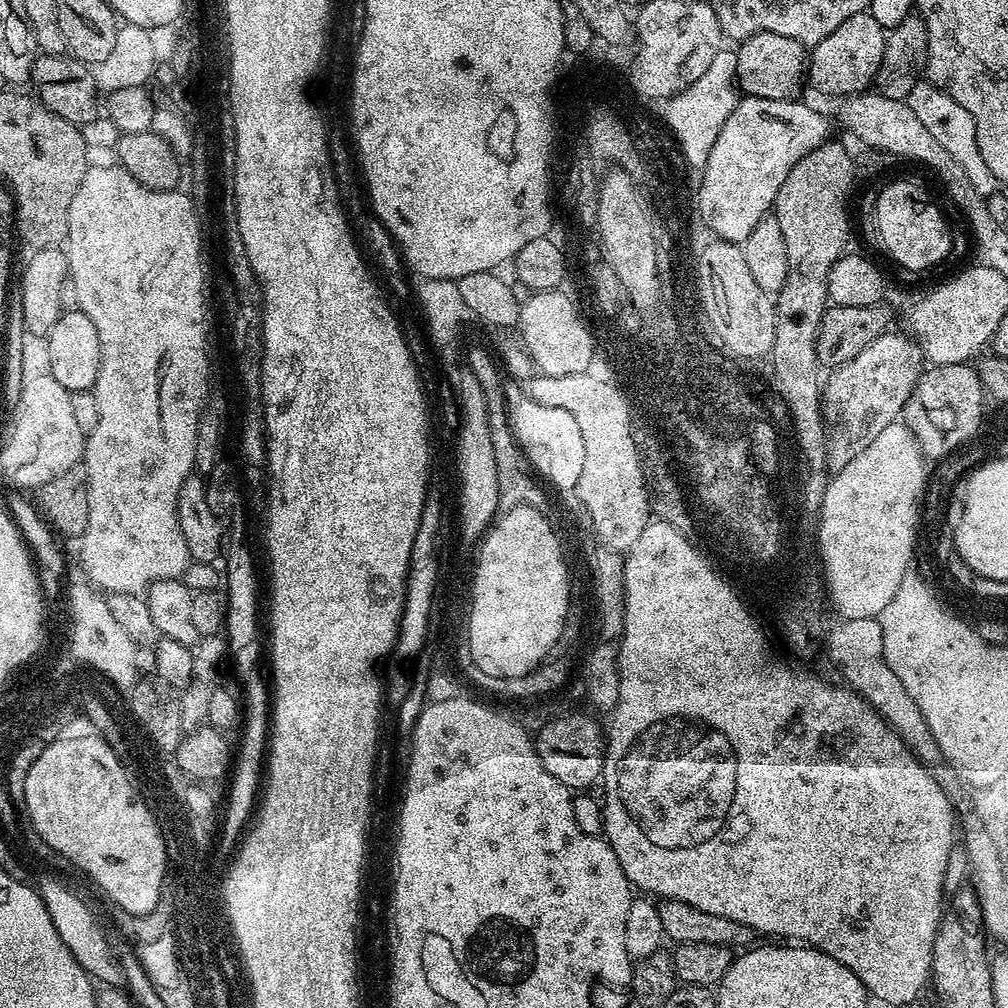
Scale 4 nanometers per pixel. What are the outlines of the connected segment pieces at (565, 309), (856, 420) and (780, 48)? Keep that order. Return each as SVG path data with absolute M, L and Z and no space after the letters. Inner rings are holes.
M564 290L533 291L530 300L520 306L519 332L524 339L522 347L532 359L537 373L546 376L565 376L589 371L588 363L592 360L592 354L594 355L593 329L580 317L575 302L564 293Z
M885 334L870 342L854 359L832 370L834 372L829 374L825 384L823 381L822 408L826 413L827 423L836 424L830 428L830 448L833 453L841 452L844 458L851 457L865 448L879 432L886 430L886 426L897 423L898 417L904 411L904 403L910 398L912 388L922 373L920 345L907 335L906 337L892 335Z
M759 32L739 41L736 53L736 82L744 96L767 100L791 100L806 80L806 48L786 34Z

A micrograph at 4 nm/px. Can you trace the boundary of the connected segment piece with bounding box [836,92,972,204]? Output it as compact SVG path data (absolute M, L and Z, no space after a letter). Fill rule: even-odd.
M879 92L856 93L843 97L836 112L839 124L867 149L883 150L895 158L914 160L936 170L936 176L947 191L947 197L958 204L962 192L968 196L972 189L960 163L931 136L905 101L888 99Z

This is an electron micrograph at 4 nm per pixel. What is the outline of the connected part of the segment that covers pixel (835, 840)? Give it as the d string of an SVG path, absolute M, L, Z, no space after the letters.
M660 518L660 519L657 519L657 521L658 521L658 522L657 522L657 524L656 524L656 521L655 521L655 522L649 522L649 524L648 524L648 525L647 525L647 526L646 526L646 527L645 527L645 528L644 528L644 529L643 529L643 530L642 530L642 534L641 534L641 535L640 535L640 536L639 536L639 537L638 537L638 539L637 539L637 540L636 540L636 541L635 541L635 542L634 542L634 543L633 543L633 544L632 544L632 547L631 547L631 548L629 548L629 549L627 549L627 552L626 552L626 555L625 555L625 556L624 556L624 557L623 557L623 563L624 563L624 598L625 598L625 628L624 628L624 634L623 634L623 636L622 636L622 637L620 637L620 639L619 639L619 641L618 641L618 643L619 643L619 656L618 656L618 658L617 658L617 670L618 670L618 672L619 672L619 673L620 673L620 681L619 681L619 682L618 682L618 700L617 700L617 704L616 704L616 707L615 707L615 708L614 708L614 709L613 709L613 710L612 710L612 711L611 711L611 712L610 712L610 717L612 717L612 725L610 725L610 726L609 726L609 728L606 728L606 747L605 747L605 749L604 749L604 771L603 771L603 773L602 773L602 785L603 785L603 784L604 784L604 796L603 796L603 795L602 795L602 807L603 807L603 810L604 810L604 831L603 831L603 833L602 833L602 836L603 836L603 839L605 839L605 840L607 840L607 842L608 842L608 845L610 845L610 846L611 846L611 848L612 848L612 849L613 849L613 850L614 850L614 854L615 854L615 855L616 855L616 857L617 857L617 858L618 858L618 862L619 862L619 863L620 863L620 865L621 865L621 866L622 866L622 870L623 870L623 871L624 871L624 873L625 873L625 874L626 874L626 878L627 878L627 879L628 879L628 882L629 882L629 884L631 884L631 885L632 885L632 887L633 887L633 889L636 889L636 890L639 890L639 891L640 891L640 888L641 888L641 890L642 890L642 891L644 891L644 892L641 892L641 893L644 893L644 894L651 894L651 895L652 895L652 896L653 896L653 897L656 897L656 898L663 898L663 899L665 899L665 900L677 900L677 901L678 901L678 902L686 902L686 906L694 906L694 907L695 907L695 908L697 908L697 909L698 909L698 910L706 910L706 914L718 914L718 915L719 915L719 916L721 916L721 917L722 917L722 918L730 918L730 919L731 919L731 920L733 920L733 921L734 921L734 922L742 922L742 923L743 923L743 924L744 924L744 925L746 925L746 926L747 926L747 928L750 928L750 929L752 929L752 931L753 931L753 933L756 933L756 934L760 934L760 932L765 932L765 934L766 934L766 935L768 935L768 936L772 936L772 937L768 937L768 938L783 938L783 939L784 939L784 940L785 940L785 941L788 941L788 942L799 942L799 943L800 943L800 944L801 944L801 945L804 945L804 946L807 946L807 947L809 947L809 948L816 948L816 949L818 949L818 951L820 951L820 952L825 952L825 953L826 953L826 954L830 954L830 958L834 958L834 959L835 959L835 960L837 960L837 961L838 961L838 962L842 962L842 966L846 966L846 967L847 967L847 968L849 968L849 969L850 969L850 970L851 970L851 972L852 972L852 973L854 973L854 975L856 975L856 977L857 977L857 978L858 978L858 979L860 979L860 981L861 981L861 982L862 982L862 983L864 983L864 988L865 988L865 990L866 990L866 991L867 991L867 992L868 992L868 994L869 994L869 997L872 997L872 998L875 998L875 999L876 999L876 996L877 996L877 998L878 998L878 999L880 999L880 1000L900 1000L900 999L902 999L902 998L903 998L903 996L912 996L912 995L914 995L914 994L915 994L915 992L916 992L916 991L918 991L918 990L919 990L919 988L920 988L920 987L922 987L922 986L923 986L923 984L926 984L926 983L927 983L927 982L928 982L928 981L929 981L929 978L930 978L930 971L931 971L931 969L932 969L932 947L933 947L933 946L934 946L934 940L935 940L935 936L936 936L936 929L937 929L937 928L939 928L939 927L940 927L940 925L941 925L941 924L942 924L942 919L940 919L940 903L942 903L942 902L943 902L943 900L944 900L944 903L945 903L945 900L946 900L946 895L945 895L945 892L944 892L944 890L943 890L943 872L944 872L944 871L945 871L945 870L946 870L946 862L947 862L947 855L948 855L948 854L950 854L950 852L951 852L951 850L952 850L952 848L953 848L953 847L954 847L954 841L952 841L952 804L951 804L951 802L950 802L950 801L948 801L948 796L949 796L949 793L948 793L948 792L947 792L947 791L946 791L946 788L945 788L945 792L946 792L946 793L944 793L944 788L943 788L943 786L942 786L942 785L940 785L940 784L939 784L939 782L938 782L938 781L936 781L936 780L935 780L935 778L934 778L934 777L932 777L932 773L934 773L934 772L933 772L933 769L932 769L932 768L931 768L931 767L929 767L929 766L927 766L927 764L924 764L924 763L923 763L923 761L921 761L921 760L920 760L920 759L918 759L918 758L917 758L917 757L916 757L916 756L915 756L915 755L914 755L914 754L913 754L913 753L912 753L912 752L911 752L911 751L910 751L910 749L908 749L908 748L907 748L907 746L906 746L906 745L905 745L905 744L904 744L904 742L903 742L903 740L902 740L902 738L900 738L900 737L899 737L899 736L898 736L898 735L897 735L897 734L896 734L896 732L895 732L895 731L894 731L894 730L893 730L893 729L892 729L892 728L890 728L890 727L889 727L889 725L888 725L888 723L887 723L887 721L885 721L885 720L884 720L884 719L883 719L883 717L881 717L881 716L880 716L880 714L879 714L879 712L878 712L878 711L877 711L877 710L875 710L875 709L874 709L874 708L873 708L873 707L872 707L872 706L871 706L871 705L870 705L870 704L869 704L869 703L868 703L868 701L866 701L866 700L865 700L865 699L864 699L864 697L863 697L863 696L861 696L861 695L860 695L860 694L859 694L859 693L857 693L857 692L854 692L854 693L852 693L852 694L849 694L849 693L841 693L841 694L838 694L838 693L837 693L837 692L836 692L836 688L829 688L829 687L828 687L828 688L826 688L826 687L823 687L823 686L822 686L822 685L820 685L820 684L819 684L819 683L818 683L818 682L816 682L816 683L815 683L815 684L814 684L814 685L810 685L810 684L808 684L808 680L809 680L809 679L808 679L808 677L807 677L807 675L805 675L805 674L804 674L804 673L802 673L802 672L801 672L801 671L799 671L799 672L798 672L798 673L796 673L796 671L794 671L794 672L789 672L789 671L787 671L787 670L782 670L782 665L780 665L780 664L775 664L775 662L773 662L773 660L772 660L772 656L767 656L767 654L766 654L766 645L765 645L765 644L764 644L764 636L763 636L763 634L762 634L762 633L760 633L760 632L759 632L759 630L757 630L757 629L756 629L756 620L757 620L757 619L758 619L758 616L757 616L757 613L756 613L756 612L755 612L755 611L753 611L753 609L752 609L752 608L751 608L751 610L750 610L750 609L748 609L748 608L747 608L747 606L746 606L746 605L744 605L744 604L743 604L743 602L742 602L742 601L740 601L740 596L741 596L741 593L740 593L740 592L739 592L739 591L737 591L737 589L734 589L734 588L731 588L731 587L730 587L730 586L726 586L726 585L725 585L725 583L724 583L724 581L723 581L723 580L721 580L721 579L720 579L720 578L719 578L719 577L717 577L717 576L716 576L716 575L714 575L714 574L712 574L712 572L711 572L711 570L709 570L709 569L708 569L708 567L706 567L706 566L704 566L704 564L702 564L702 562L700 562L700 560L698 560L698 558L696 558L696 556L694 556L694 553L693 553L693 551L692 551L692 550L691 550L691 548L688 548L688 546L687 546L687 545L686 545L686 544L685 544L685 539L684 539L684 537L683 537L683 536L682 536L682 534L680 534L680 533L679 533L679 532L678 532L678 530L677 530L677 529L676 529L676 525L675 525L675 523L672 523L672 522L669 522L669 521L668 521L668 520L667 520L667 519L663 519L663 518Z

